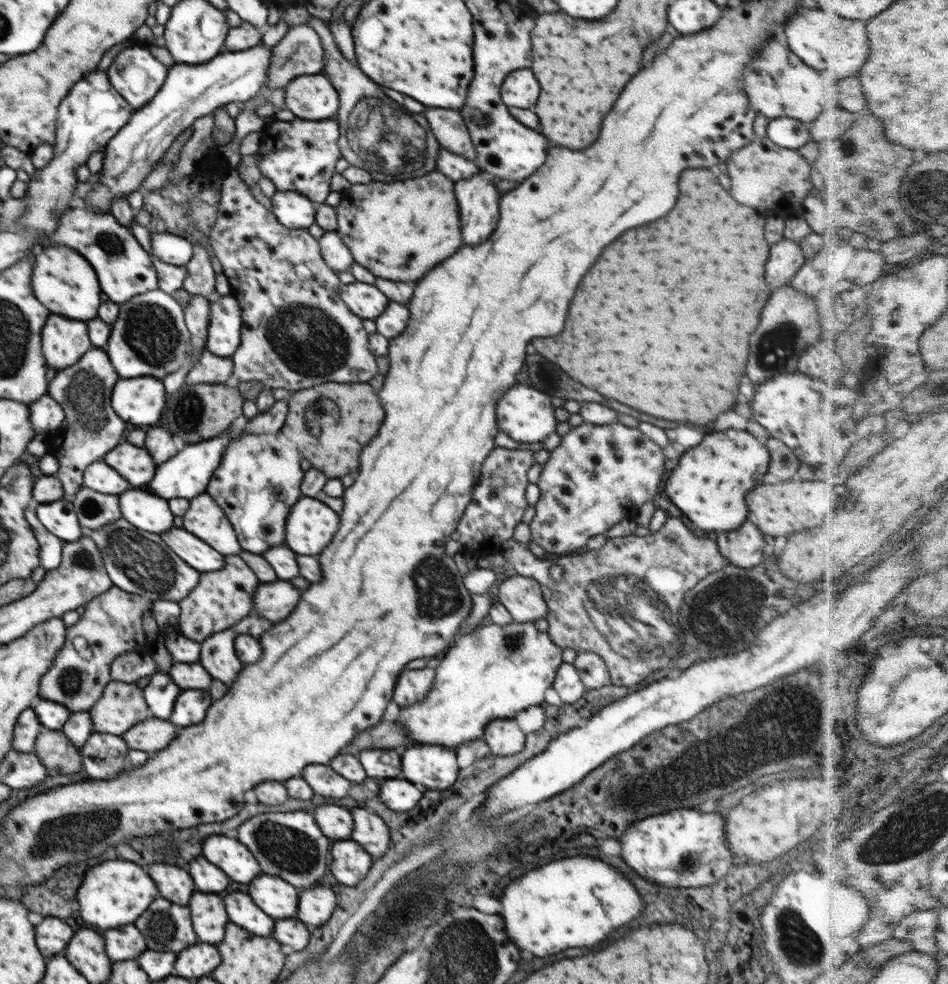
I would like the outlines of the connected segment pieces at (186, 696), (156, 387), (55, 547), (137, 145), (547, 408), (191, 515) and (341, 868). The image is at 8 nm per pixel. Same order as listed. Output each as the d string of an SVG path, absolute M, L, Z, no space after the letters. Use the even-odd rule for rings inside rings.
M208 689L203 690L182 690L182 694L176 698L176 706L172 711L169 722L174 722L178 726L190 726L198 724L204 720L204 714L208 706L212 704L212 698L208 694Z
M156 377L118 379L112 392L112 408L130 424L156 424L166 408L167 393Z
M35 505L28 507L24 511L26 520L28 524L32 527L35 537L39 542L39 555L40 562L39 565L43 566L48 573L49 570L54 570L59 567L63 546L65 541L58 538L55 534L52 534L37 517L37 512L35 511Z
M260 43L252 48L230 52L223 50L211 61L201 65L174 64L169 67L164 84L150 102L132 113L126 123L105 146L105 159L102 170L99 172L99 183L91 190L91 193L83 200L86 206L96 213L108 213L111 210L113 198L128 196L134 190L142 188L142 182L151 172L152 167L161 160L172 142L193 122L200 117L212 115L215 109L228 102L244 104L257 96L258 91L267 83L271 67L272 47Z
M516 384L504 398L500 398L500 404L496 406L497 425L499 432L505 432L519 443L540 442L551 432L555 431L557 418L553 413L553 405L550 398L534 388Z
M208 494L190 500L190 508L184 514L184 530L196 534L224 556L240 554L242 550L228 517Z
M351 838L332 841L330 870L340 884L356 886L370 870L370 854ZM334 844L334 846L332 846Z

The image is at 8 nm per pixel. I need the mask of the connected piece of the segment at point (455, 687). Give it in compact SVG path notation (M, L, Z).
M535 621L522 622L522 623L510 623L504 626L497 624L490 624L487 626L479 626L470 634L457 635L456 639L450 644L443 652L442 658L440 658L440 664L435 668L435 679L432 683L431 689L428 691L428 696L422 701L416 702L415 705L408 706L406 708L400 707L400 712L395 719L395 722L400 724L400 727L404 727L407 730L407 736L412 742L430 742L430 744L440 744L446 748L456 749L464 742L472 742L473 740L483 740L483 734L488 723L493 722L498 718L512 718L520 712L528 709L532 706L544 706L545 695L544 692L553 685L555 676L559 666L563 663L562 651L563 649L556 646L555 642L552 642L550 637L550 631L541 632L534 625Z

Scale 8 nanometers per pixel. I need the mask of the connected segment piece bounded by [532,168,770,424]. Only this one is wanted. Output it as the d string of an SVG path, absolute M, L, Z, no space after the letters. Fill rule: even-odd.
M702 168L700 170L684 170L682 178L680 178L680 196L678 196L676 208L672 208L664 218L660 218L652 224L640 226L640 228L632 228L632 230L624 232L616 242L608 244L604 248L602 256L598 258L598 262L592 266L592 270L588 270L588 274L584 276L582 286L578 286L578 290L576 290L576 296L570 304L570 312L566 318L566 330L562 330L558 336L552 336L552 338L534 338L532 344L544 358L558 364L564 372L568 370L568 376L572 376L574 380L582 382L584 386L588 386L608 398L628 404L630 408L636 408L640 412L646 412L650 416L658 416L664 420L688 420L694 424L706 424L708 420L714 420L718 410L722 412L728 406L734 408L734 404L738 400L738 384L744 378L744 370L746 370L746 362L748 362L748 338L756 330L756 326L760 322L760 312L762 312L766 298L770 294L768 284L764 280L764 264L770 254L770 246L764 240L764 222L766 220L754 208L742 206L736 200L732 200L732 196L728 196L728 190L724 190L718 184L716 176L710 170L702 170Z

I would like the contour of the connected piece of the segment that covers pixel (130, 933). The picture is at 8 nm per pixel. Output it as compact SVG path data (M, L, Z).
M134 924L116 928L116 930L106 930L104 940L106 940L106 954L114 962L134 960L146 950L144 938Z

